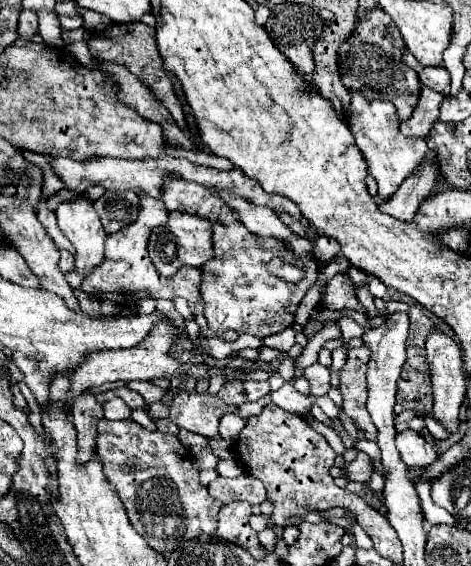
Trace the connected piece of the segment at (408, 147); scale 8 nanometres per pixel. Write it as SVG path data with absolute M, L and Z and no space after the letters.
M359 91L353 93L353 101L351 101L351 119L349 119L349 127L353 131L355 143L359 147L359 151L363 153L367 167L369 167L369 175L373 175L379 183L379 197L383 201L391 199L391 195L399 189L399 185L417 171L417 167L423 161L433 161L439 165L437 153L431 151L425 143L425 139L415 139L415 137L405 137L399 131L399 117L397 111L391 103L387 101L375 101L369 103L367 99L363 99L363 95L359 95Z

